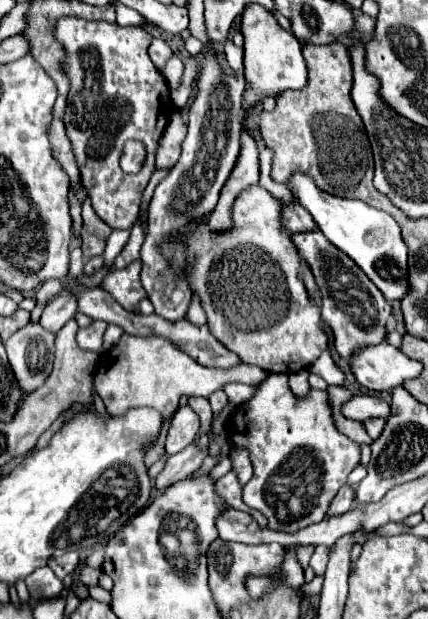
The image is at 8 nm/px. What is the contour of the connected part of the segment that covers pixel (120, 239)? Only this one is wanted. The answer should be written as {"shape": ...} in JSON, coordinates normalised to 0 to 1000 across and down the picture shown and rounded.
{"shape":[[[262,372],[257,384],[252,384],[252,394],[248,394],[248,404],[243,404],[243,423],[248,426],[257,426],[257,420],[266,420],[266,414],[276,410],[276,404],[290,401],[299,384],[304,384],[299,372]]]}

